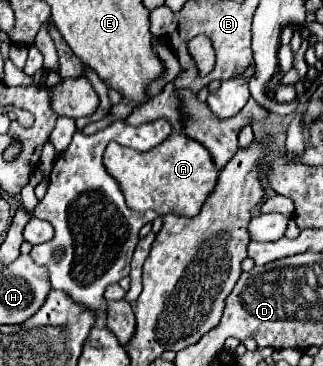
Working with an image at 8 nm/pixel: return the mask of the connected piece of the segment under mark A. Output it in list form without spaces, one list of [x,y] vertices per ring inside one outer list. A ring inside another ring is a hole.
[[[172,132],[162,144],[158,144],[150,152],[136,152],[132,148],[120,146],[118,142],[110,142],[104,152],[104,166],[108,174],[118,182],[128,208],[134,212],[146,212],[146,210],[168,212],[170,210],[182,216],[196,216],[218,178],[218,170],[210,160],[210,152],[206,152],[202,144],[198,144],[196,140],[192,140],[182,132]],[[160,186],[172,188],[174,200],[170,204],[158,202],[158,198],[162,196]]]

